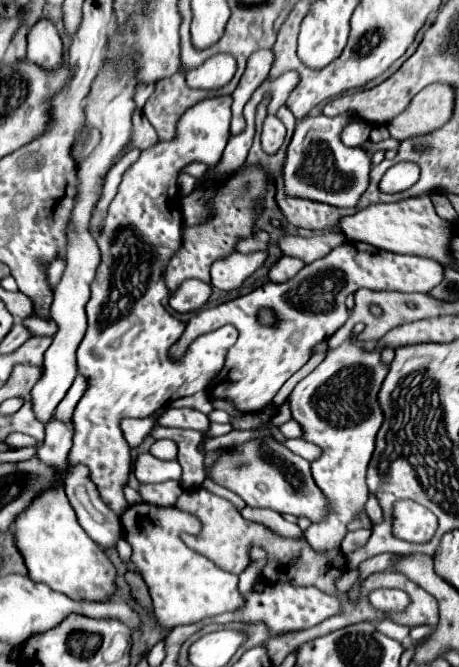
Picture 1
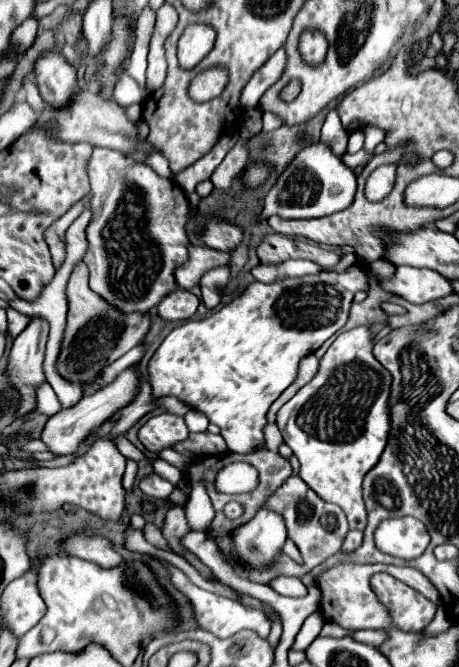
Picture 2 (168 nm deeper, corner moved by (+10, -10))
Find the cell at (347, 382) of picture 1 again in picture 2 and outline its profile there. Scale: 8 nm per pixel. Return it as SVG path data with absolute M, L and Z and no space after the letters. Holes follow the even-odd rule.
M356 326L340 332L320 360L318 374L296 392L280 410L276 424L284 442L292 448L300 462L300 478L326 502L338 504L348 518L352 530L366 528L366 508L362 500L362 478L380 460L390 434L390 372L372 354L374 336L368 326Z

